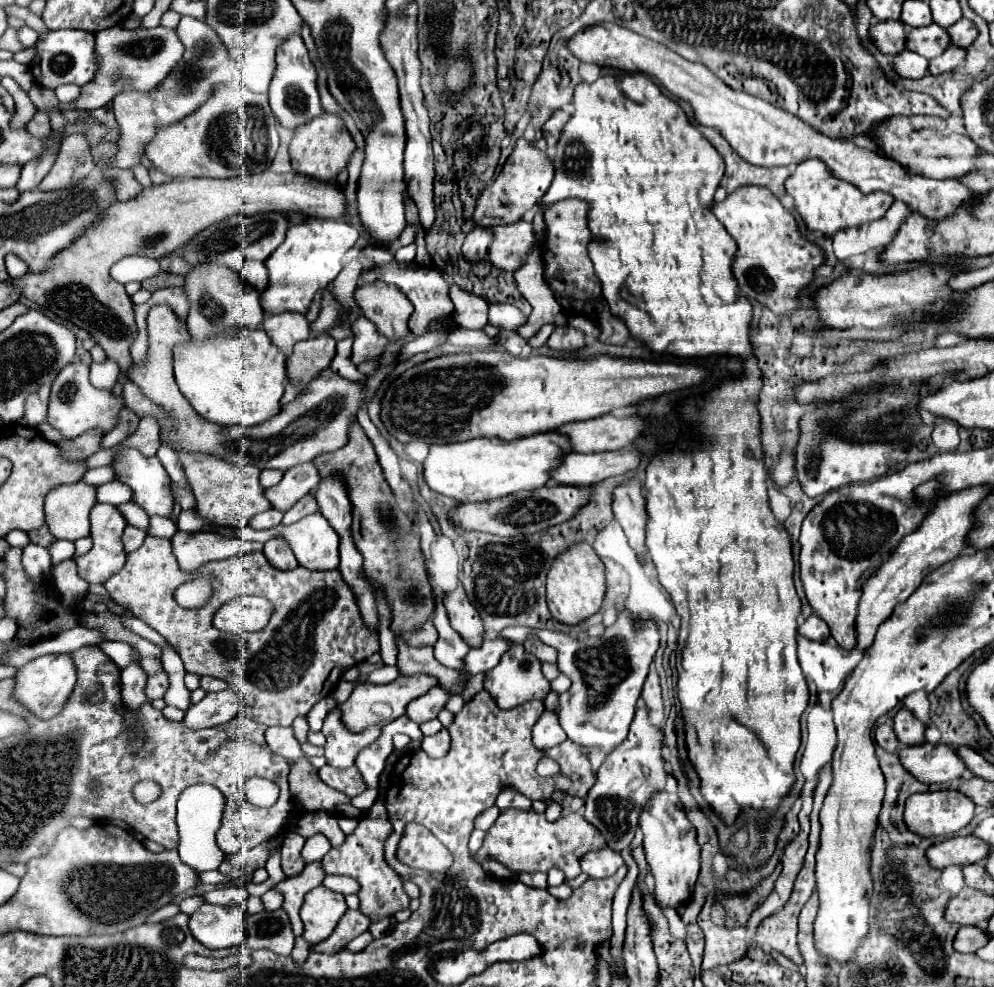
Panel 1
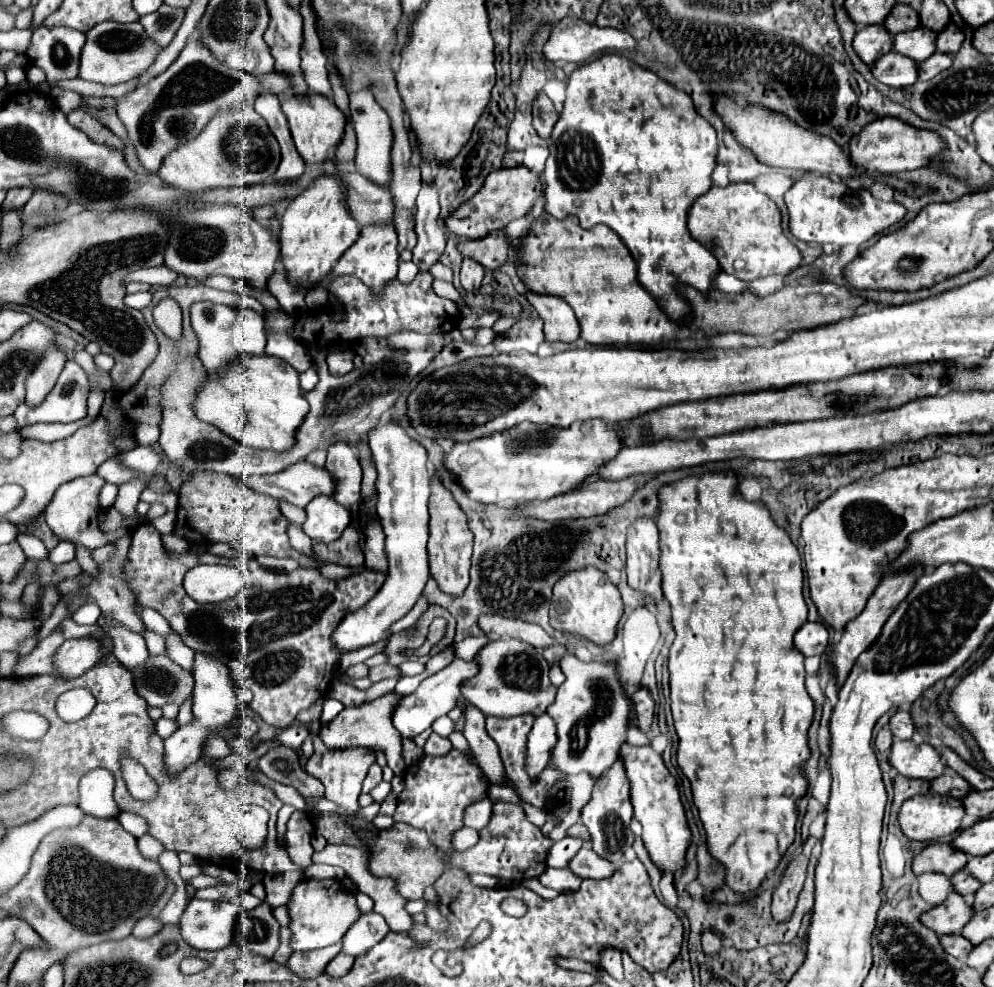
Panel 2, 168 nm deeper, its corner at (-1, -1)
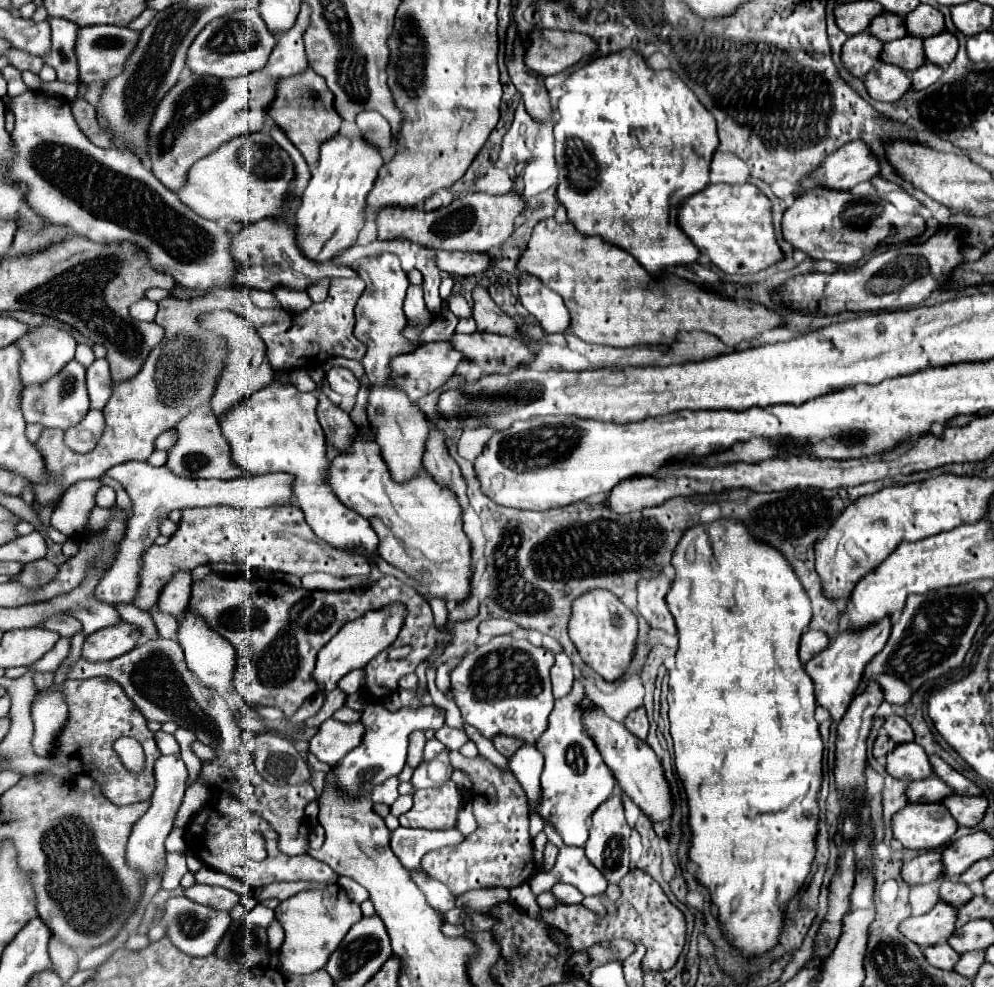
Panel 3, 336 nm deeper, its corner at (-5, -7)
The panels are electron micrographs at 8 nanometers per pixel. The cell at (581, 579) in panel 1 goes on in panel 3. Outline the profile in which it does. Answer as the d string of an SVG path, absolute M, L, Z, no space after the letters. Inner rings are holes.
M591 590L573 600L569 618L569 638L587 666L601 674L607 682L621 678L631 662L637 638L637 616L609 590Z

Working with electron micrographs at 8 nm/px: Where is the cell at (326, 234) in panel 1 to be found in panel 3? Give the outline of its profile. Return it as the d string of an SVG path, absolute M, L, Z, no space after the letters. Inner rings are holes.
M337 134L321 146L319 166L311 172L295 218L297 244L309 260L329 262L357 242L357 234L365 226L365 198L381 166L383 158L379 150L363 140L347 140Z

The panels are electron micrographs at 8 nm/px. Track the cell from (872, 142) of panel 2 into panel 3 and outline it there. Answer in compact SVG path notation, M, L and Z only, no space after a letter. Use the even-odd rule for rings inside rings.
M853 140L841 146L835 154L825 158L819 170L811 174L823 186L833 190L851 190L859 182L879 176L881 164L867 142Z

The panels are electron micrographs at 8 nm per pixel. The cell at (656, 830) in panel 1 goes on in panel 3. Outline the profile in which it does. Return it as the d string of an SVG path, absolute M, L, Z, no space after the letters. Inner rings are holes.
M599 706L597 710L593 708L589 714L585 714L585 728L589 730L589 734L593 734L593 740L601 756L605 758L605 764L611 768L621 792L629 796L653 824L671 818L673 816L671 788L653 748L647 742L639 740L637 736L629 734L629 730L625 730L623 724L617 724L611 718L607 718Z

